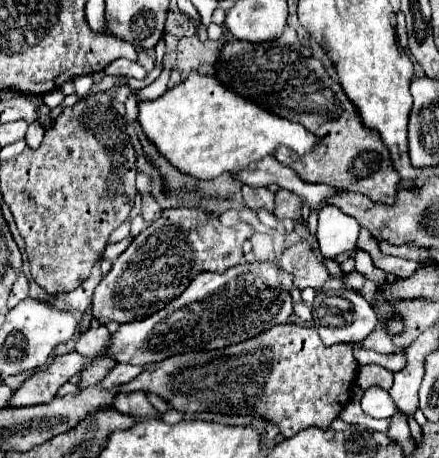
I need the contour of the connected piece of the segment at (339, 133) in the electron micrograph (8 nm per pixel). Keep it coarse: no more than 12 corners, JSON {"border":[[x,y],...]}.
{"border":[[295,28],[229,38],[215,78],[315,134],[273,154],[303,182],[395,202],[379,134]]}

